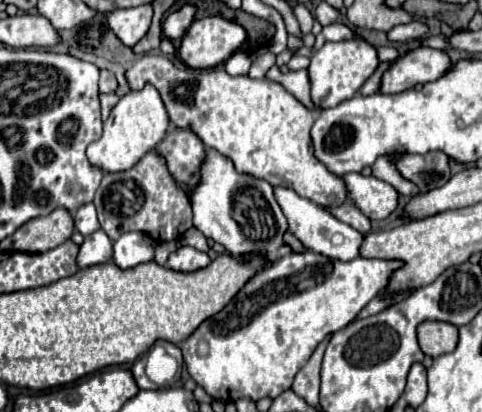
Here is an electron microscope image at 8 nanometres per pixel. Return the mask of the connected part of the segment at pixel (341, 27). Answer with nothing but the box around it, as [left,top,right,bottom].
[315,22,355,48]

